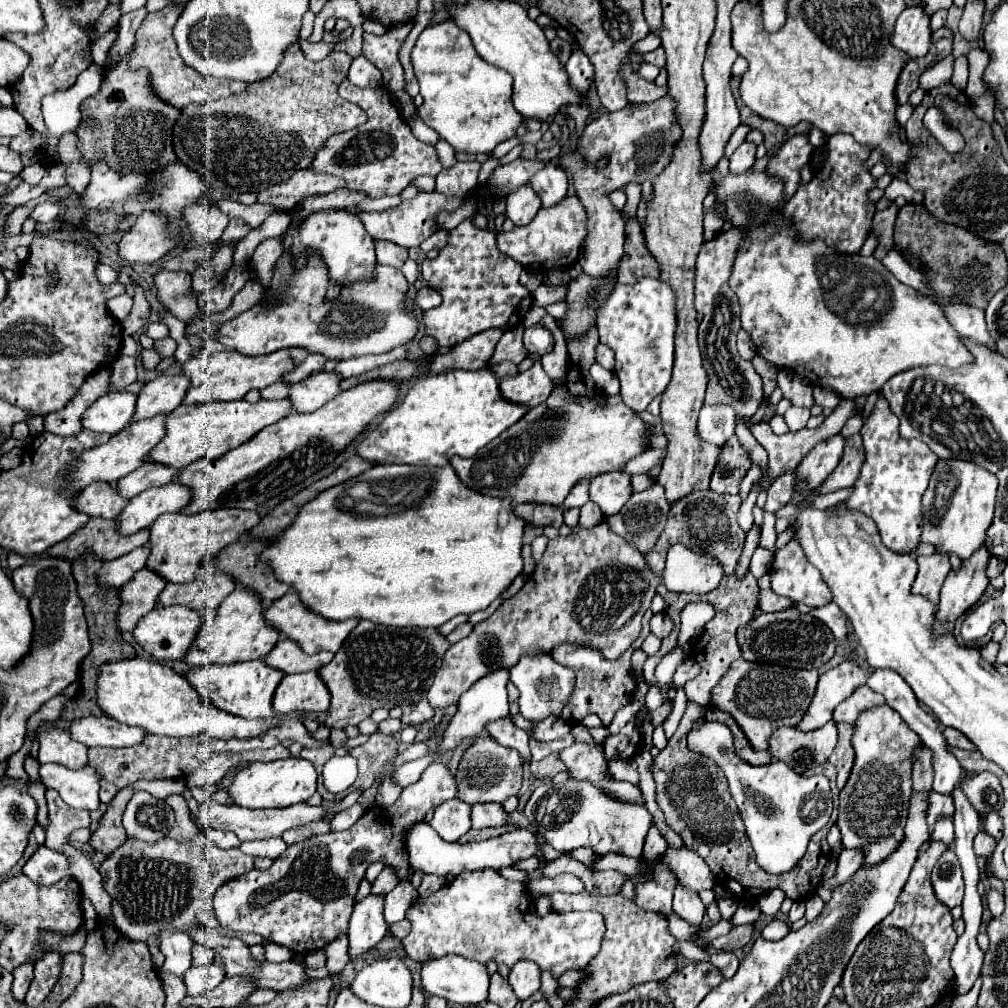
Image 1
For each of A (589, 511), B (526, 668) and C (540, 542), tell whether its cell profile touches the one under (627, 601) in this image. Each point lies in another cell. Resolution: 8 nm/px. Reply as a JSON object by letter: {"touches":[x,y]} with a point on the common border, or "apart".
{"A":{"touches":[594,526]},"B":{"touches":[529,654]},"C":{"touches":[543,552]}}

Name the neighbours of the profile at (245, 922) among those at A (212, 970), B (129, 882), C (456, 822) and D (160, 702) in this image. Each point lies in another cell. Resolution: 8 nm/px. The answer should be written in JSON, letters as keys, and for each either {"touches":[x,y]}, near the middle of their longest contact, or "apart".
{"A":"apart","B":{"touches":[220,886]},"C":{"touches":[443,803]},"D":"apart"}

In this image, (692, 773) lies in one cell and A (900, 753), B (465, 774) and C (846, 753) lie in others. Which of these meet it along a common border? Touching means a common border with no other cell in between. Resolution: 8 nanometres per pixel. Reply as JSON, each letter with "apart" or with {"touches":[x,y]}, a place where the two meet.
{"A":{"touches":[838,806]},"B":"apart","C":{"touches":[836,774]}}

